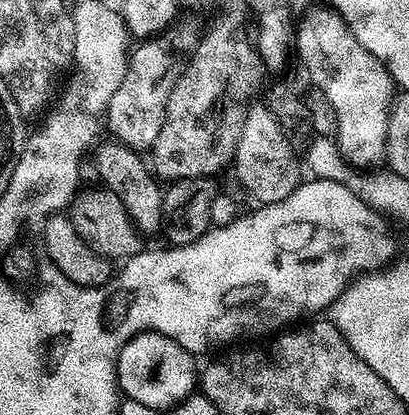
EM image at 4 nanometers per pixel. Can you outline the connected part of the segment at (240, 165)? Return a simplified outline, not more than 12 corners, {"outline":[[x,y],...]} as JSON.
{"outline":[[252,104],[233,170],[259,205],[301,183],[296,146]]}

